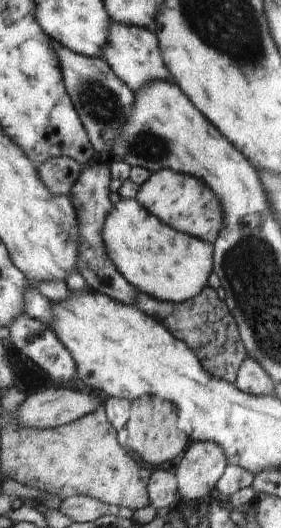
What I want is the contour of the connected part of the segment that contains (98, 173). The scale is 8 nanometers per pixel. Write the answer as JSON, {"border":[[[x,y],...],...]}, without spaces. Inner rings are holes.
{"border":[[[100,162],[98,164],[84,164],[81,167],[76,183],[70,190],[70,197],[74,201],[76,213],[78,213],[78,223],[80,223],[80,239],[82,239],[80,247],[82,247],[82,257],[78,253],[78,273],[86,280],[90,289],[108,297],[114,298],[125,304],[134,305],[137,298],[137,289],[126,281],[126,277],[116,269],[112,259],[106,251],[104,245],[104,225],[106,219],[110,215],[113,204],[110,202],[109,190],[110,182],[113,181],[112,171],[109,169],[108,163]]]}

